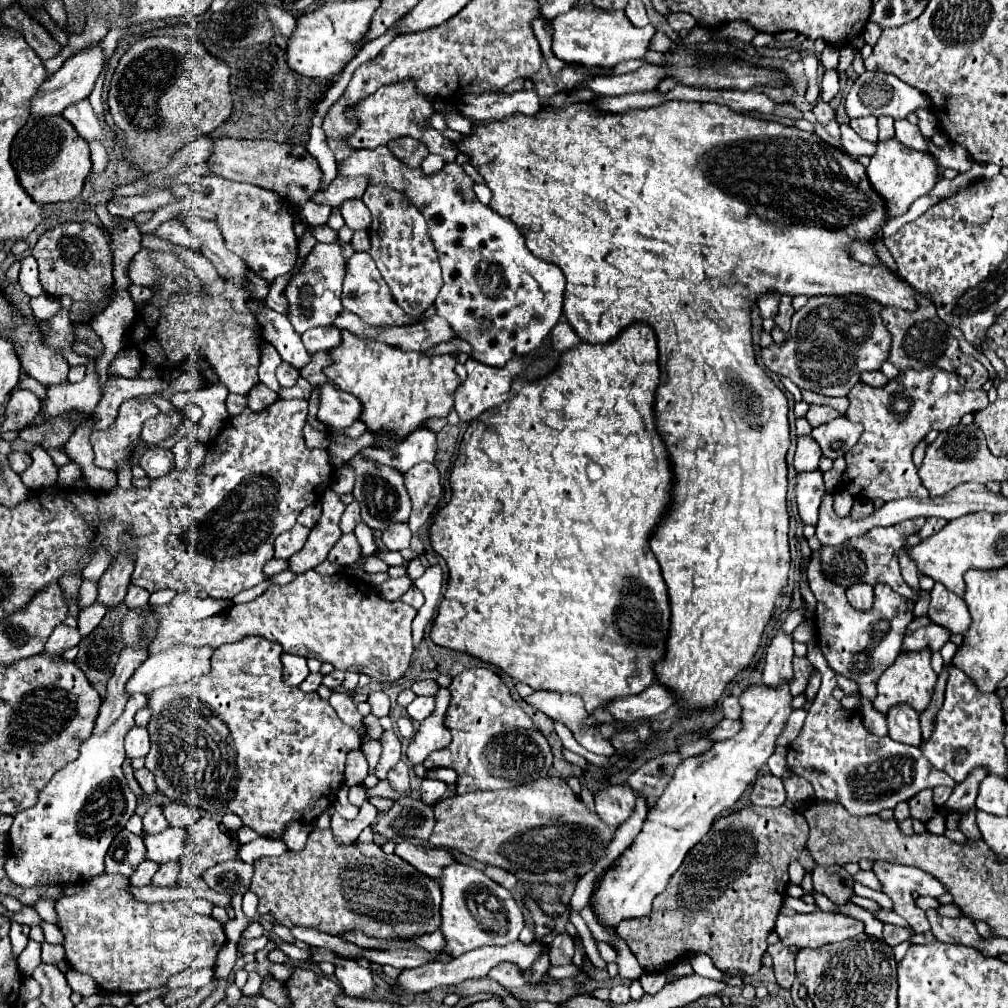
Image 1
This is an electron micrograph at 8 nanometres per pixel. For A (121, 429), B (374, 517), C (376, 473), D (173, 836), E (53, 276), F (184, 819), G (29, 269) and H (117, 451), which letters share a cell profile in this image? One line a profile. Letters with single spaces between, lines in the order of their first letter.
A H
B C
D
E
F
G

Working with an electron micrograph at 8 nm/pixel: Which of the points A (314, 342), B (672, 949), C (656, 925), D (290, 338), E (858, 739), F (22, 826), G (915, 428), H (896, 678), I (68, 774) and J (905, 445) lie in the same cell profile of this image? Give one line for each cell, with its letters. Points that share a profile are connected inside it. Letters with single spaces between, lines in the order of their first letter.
A
B C
D
E
F I
G J
H

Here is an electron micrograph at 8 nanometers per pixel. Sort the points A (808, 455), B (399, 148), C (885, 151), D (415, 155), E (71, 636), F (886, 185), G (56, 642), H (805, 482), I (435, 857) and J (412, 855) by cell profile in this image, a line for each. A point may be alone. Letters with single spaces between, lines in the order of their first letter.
A
B D
C F
E G
H
I J

